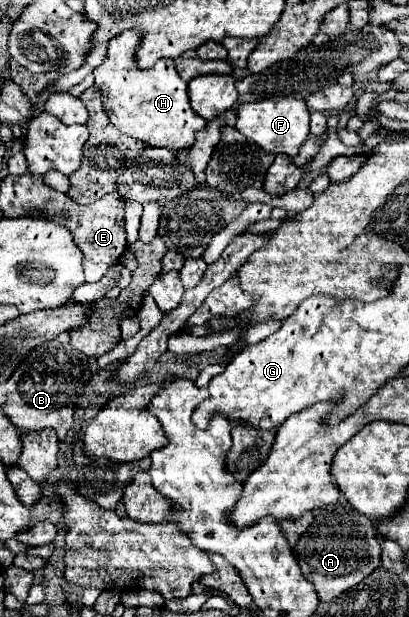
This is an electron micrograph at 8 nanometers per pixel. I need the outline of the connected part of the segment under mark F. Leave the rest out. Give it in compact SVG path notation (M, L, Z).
M269 97L253 103L243 103L237 109L237 131L247 139L253 139L267 153L285 153L295 157L299 147L309 135L309 109L303 99L295 97Z

